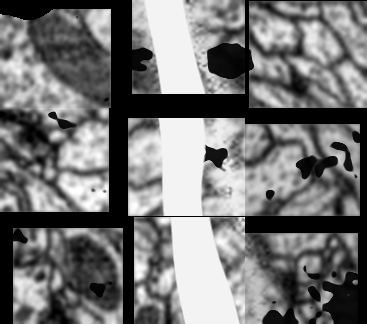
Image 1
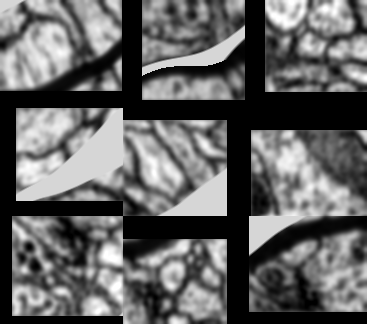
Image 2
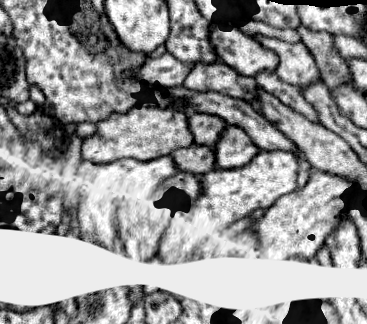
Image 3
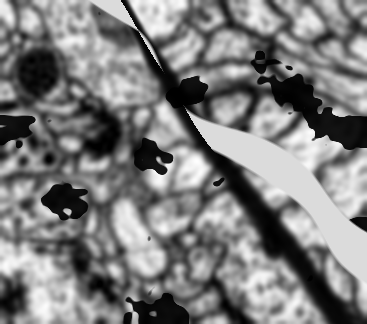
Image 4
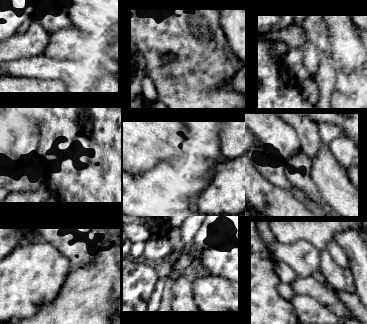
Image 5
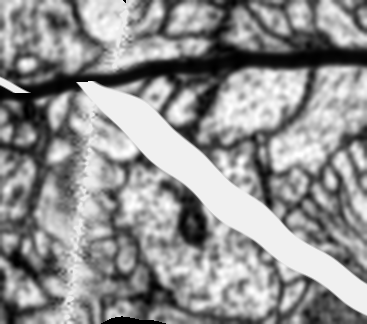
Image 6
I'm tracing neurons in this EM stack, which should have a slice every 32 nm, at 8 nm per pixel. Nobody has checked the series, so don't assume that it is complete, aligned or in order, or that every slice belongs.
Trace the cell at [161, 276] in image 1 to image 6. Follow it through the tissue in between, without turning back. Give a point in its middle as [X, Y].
[128, 255]

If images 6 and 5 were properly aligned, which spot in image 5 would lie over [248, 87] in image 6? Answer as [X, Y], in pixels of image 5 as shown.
[6, 280]

